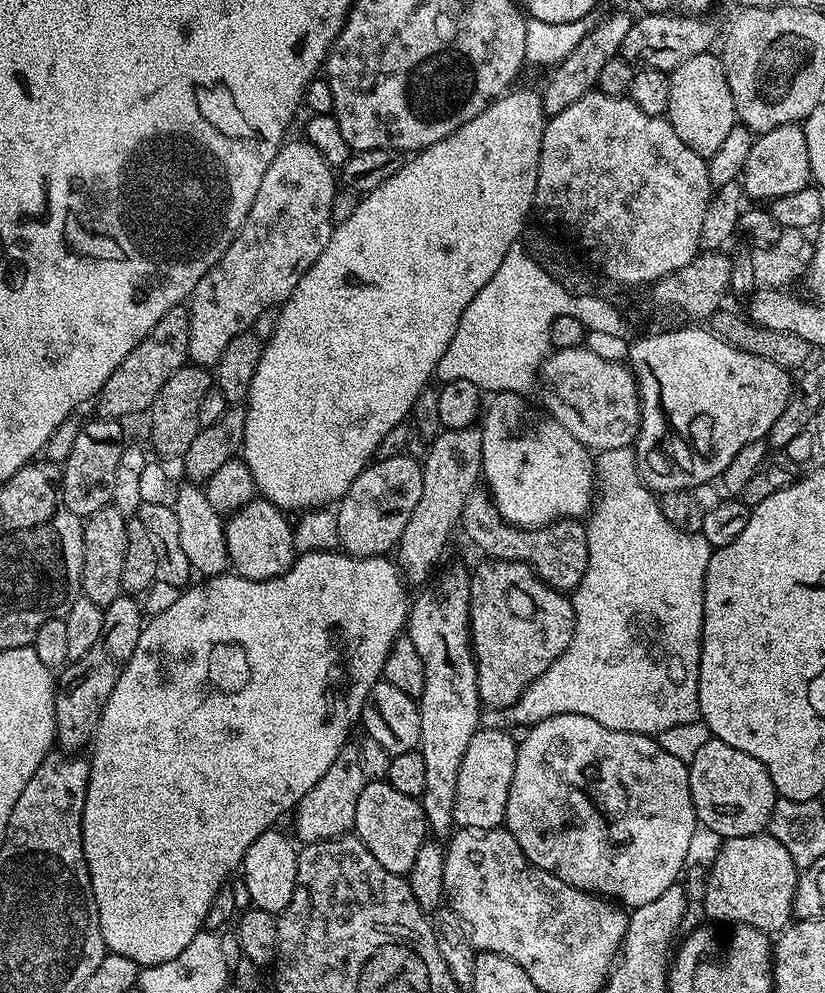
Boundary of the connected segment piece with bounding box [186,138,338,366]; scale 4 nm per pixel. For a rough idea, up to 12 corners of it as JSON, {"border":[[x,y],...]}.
{"border":[[281,144],[226,254],[187,301],[214,366],[284,303],[334,227],[333,165]]}

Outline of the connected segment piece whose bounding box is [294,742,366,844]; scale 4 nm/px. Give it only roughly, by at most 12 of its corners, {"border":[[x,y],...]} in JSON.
{"border":[[349,742],[294,809],[304,844],[351,833],[366,777]]}

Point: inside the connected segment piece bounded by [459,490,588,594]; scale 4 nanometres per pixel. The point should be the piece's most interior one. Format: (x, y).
(557, 553)

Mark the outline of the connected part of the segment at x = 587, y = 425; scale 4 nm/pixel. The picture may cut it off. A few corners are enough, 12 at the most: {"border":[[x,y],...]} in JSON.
{"border":[[588,346],[540,367],[543,411],[589,450],[635,445],[627,363]]}

